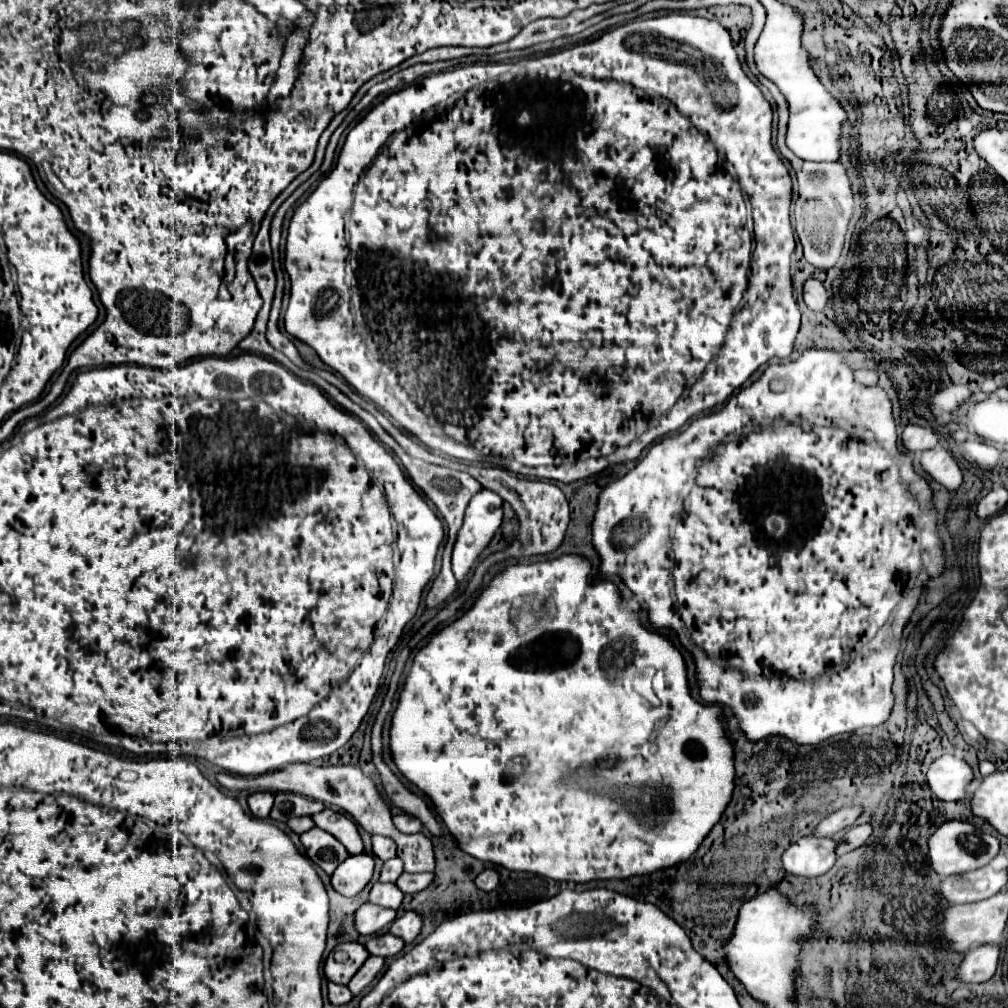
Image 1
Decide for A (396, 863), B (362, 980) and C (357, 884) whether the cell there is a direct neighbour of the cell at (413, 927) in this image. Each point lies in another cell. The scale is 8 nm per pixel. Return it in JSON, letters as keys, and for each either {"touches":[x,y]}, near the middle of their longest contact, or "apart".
{"A":"apart","B":"apart","C":"apart"}

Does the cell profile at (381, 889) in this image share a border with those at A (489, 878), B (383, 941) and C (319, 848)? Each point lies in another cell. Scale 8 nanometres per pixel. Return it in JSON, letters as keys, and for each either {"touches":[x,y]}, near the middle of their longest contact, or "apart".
{"A":"apart","B":"apart","C":"apart"}

